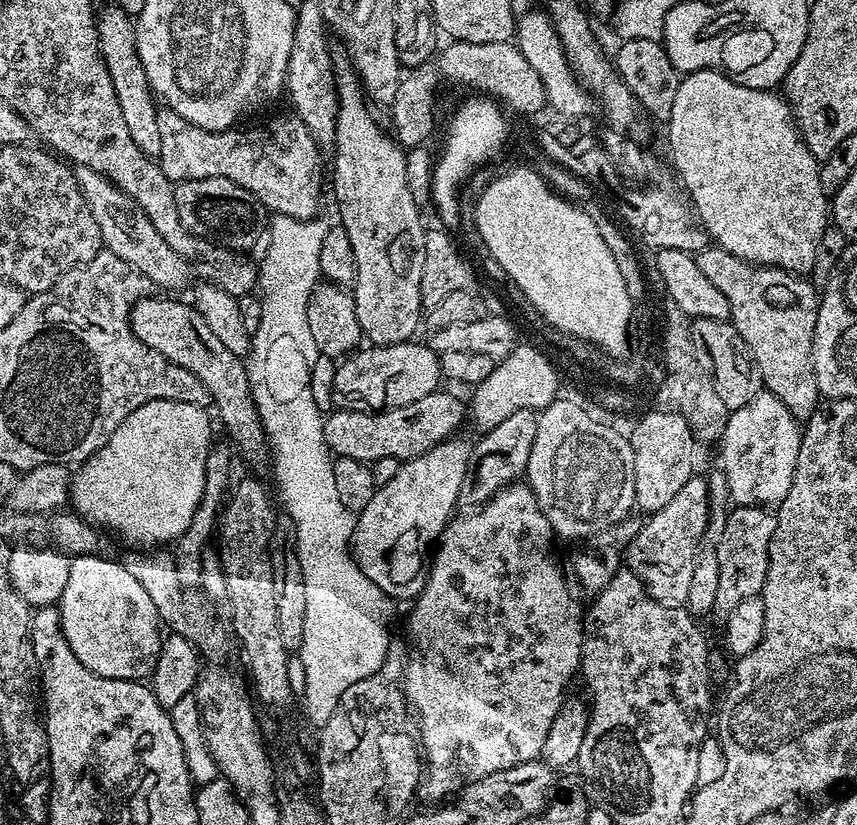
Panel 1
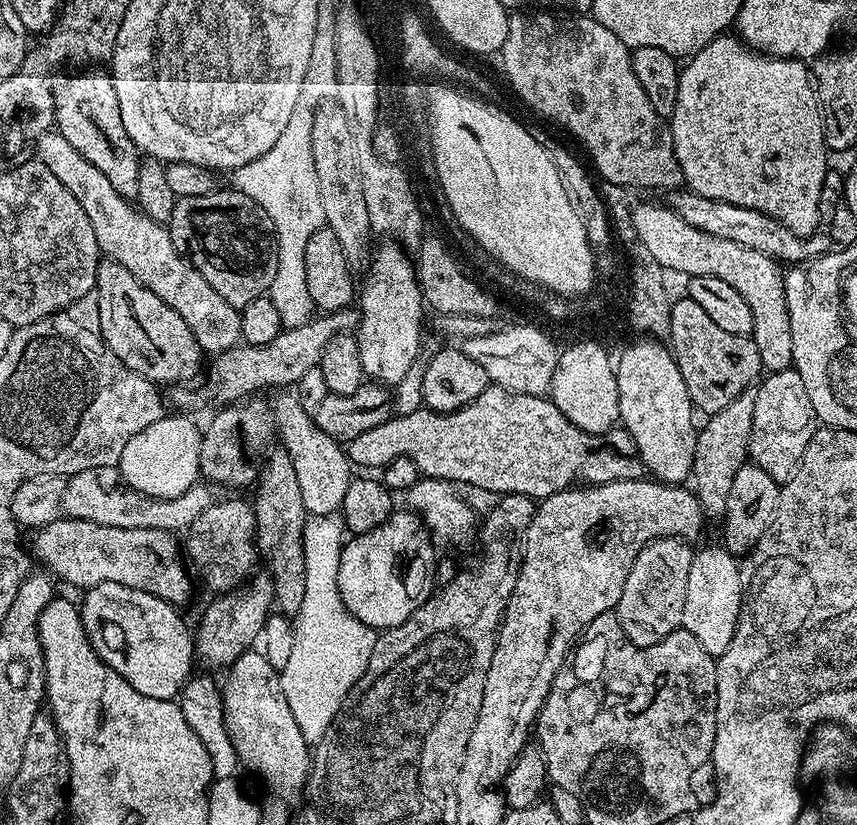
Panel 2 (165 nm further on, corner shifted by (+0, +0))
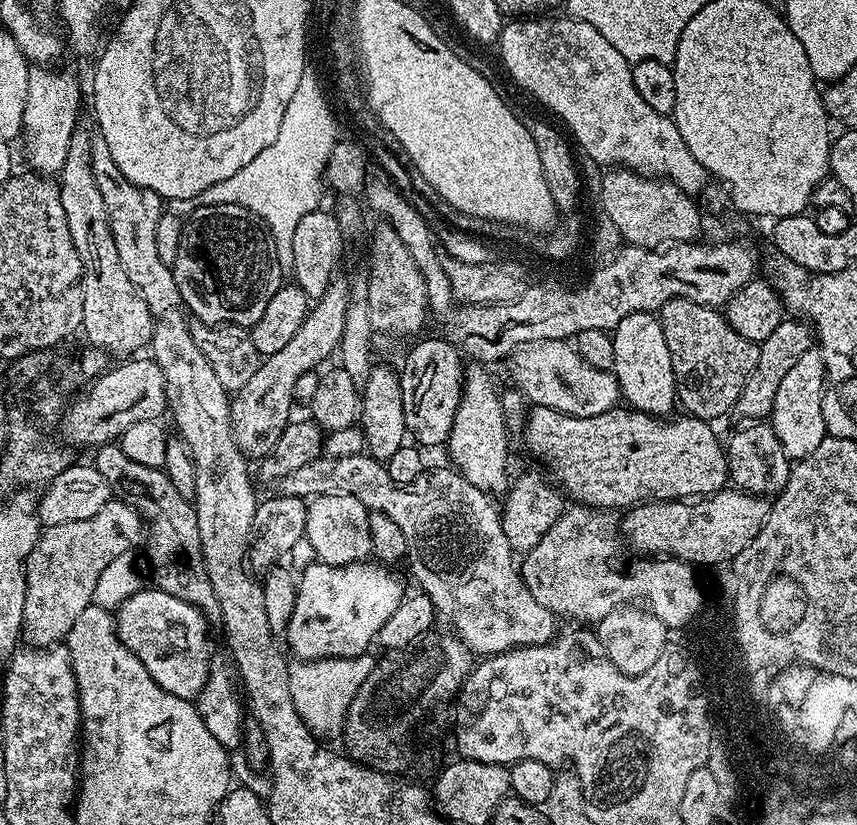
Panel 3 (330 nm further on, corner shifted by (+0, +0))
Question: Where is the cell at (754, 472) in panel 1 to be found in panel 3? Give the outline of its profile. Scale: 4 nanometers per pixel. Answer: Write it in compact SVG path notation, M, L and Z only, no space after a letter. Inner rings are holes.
M819 347L806 350L798 359L786 378L779 383L778 392L774 396L770 423L774 434L778 434L778 442L782 442L782 450L789 461L795 462L806 458L824 440L826 429L822 402L824 401L824 359Z

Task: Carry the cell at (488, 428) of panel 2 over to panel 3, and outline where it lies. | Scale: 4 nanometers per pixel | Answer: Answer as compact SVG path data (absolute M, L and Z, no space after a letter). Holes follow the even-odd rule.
M617 406L594 418L578 418L558 410L533 407L527 413L522 429L524 444L540 460L552 467L550 476L565 497L589 508L627 510L654 500L687 500L707 498L729 483L728 457L722 440L716 437L711 423L697 416L680 414L677 420L651 416L631 406Z

